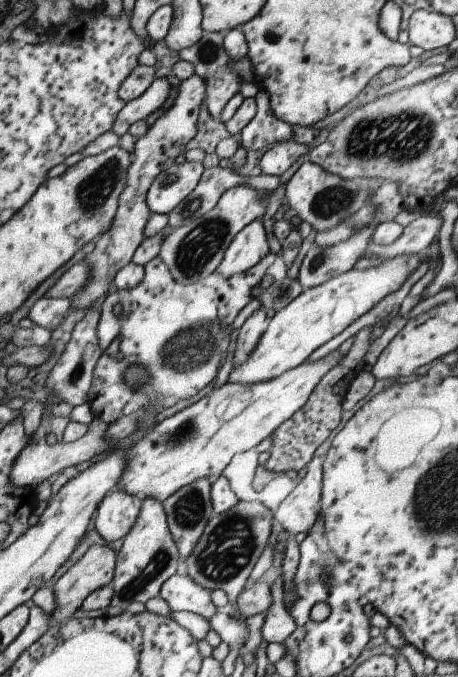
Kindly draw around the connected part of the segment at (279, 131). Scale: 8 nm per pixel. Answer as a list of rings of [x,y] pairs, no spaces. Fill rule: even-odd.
[[[258,88],[254,99],[256,102],[255,116],[241,129],[240,146],[245,150],[257,150],[258,148],[269,148],[275,142],[289,140],[293,136],[291,126],[271,114],[267,92],[263,88]]]

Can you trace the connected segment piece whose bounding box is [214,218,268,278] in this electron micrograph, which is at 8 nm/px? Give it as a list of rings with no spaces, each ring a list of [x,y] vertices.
[[[259,218],[249,222],[233,236],[214,272],[223,278],[241,274],[255,266],[267,252],[265,231]]]

